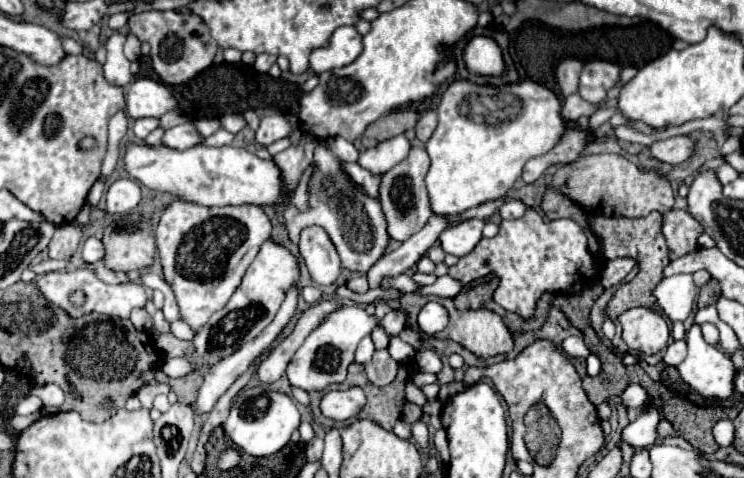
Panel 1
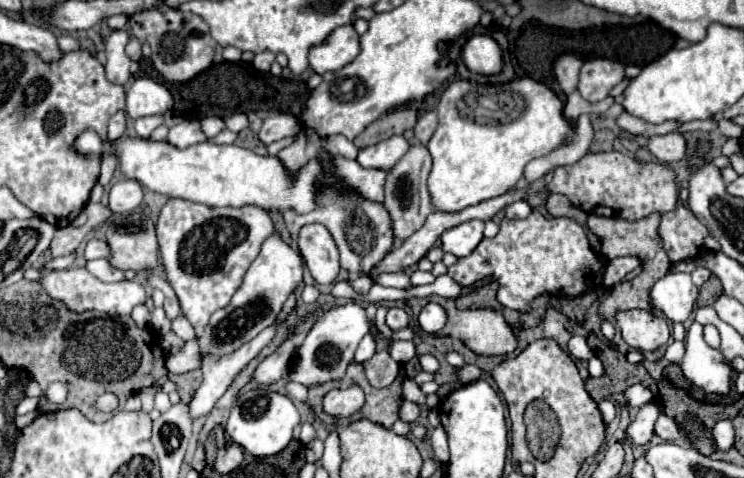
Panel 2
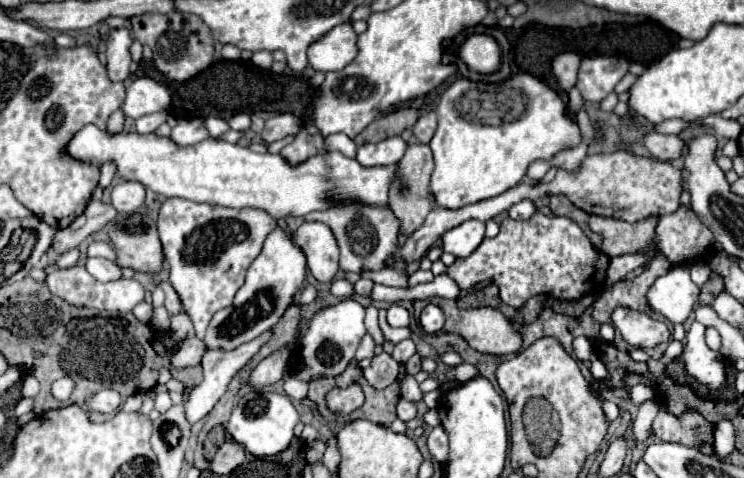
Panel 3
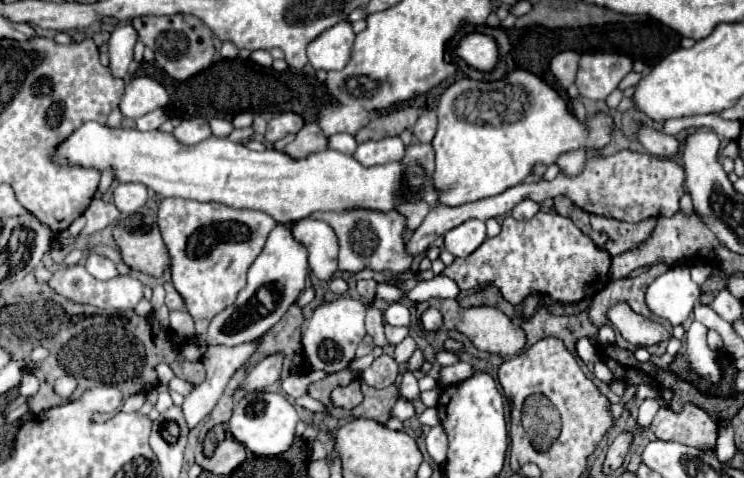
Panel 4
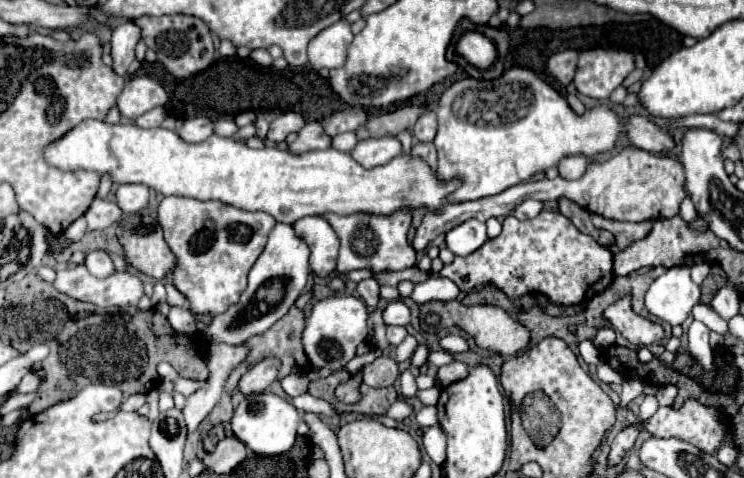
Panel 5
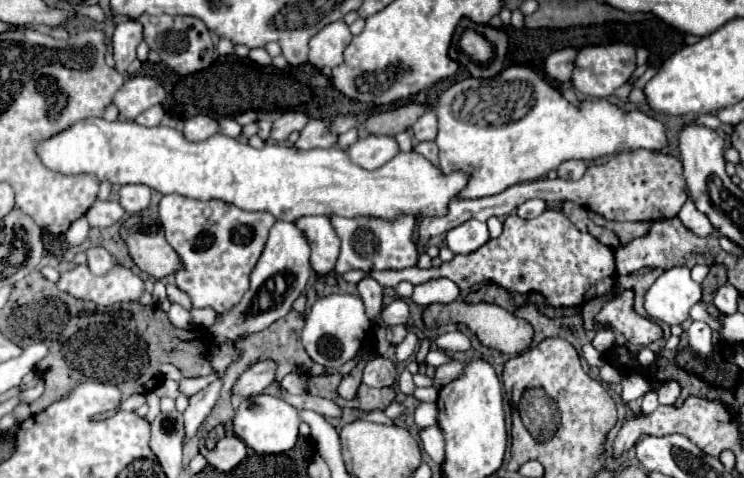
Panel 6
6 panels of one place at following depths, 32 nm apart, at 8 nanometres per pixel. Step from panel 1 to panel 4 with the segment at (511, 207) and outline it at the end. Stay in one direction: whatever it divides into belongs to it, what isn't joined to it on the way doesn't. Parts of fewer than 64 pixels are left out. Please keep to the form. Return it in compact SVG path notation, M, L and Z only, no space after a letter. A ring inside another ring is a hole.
M522 200L520 204L516 204L516 206L512 208L510 216L516 218L516 220L530 220L538 210L540 210L540 208L538 208L538 204L536 204L534 200Z

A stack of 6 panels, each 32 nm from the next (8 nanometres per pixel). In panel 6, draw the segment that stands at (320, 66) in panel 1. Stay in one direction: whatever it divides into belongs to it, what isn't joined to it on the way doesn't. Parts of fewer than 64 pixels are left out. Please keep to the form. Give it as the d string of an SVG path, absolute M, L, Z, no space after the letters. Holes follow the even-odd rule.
M338 20L322 28L312 40L310 40L310 52L308 60L314 68L334 68L340 66L344 60L344 50L350 44L352 34L348 30L348 24Z

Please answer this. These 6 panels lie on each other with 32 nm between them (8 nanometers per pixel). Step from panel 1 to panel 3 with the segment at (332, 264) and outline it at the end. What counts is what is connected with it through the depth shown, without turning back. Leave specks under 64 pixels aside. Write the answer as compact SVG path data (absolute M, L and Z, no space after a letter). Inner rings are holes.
M304 222L294 234L294 242L302 248L312 276L330 284L338 272L338 248L332 230L320 222Z

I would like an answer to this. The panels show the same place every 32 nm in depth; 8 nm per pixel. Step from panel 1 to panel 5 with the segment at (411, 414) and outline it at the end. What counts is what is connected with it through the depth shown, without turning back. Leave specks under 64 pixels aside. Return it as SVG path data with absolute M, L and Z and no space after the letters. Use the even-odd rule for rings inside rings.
M398 400L398 402L394 402L392 404L392 408L388 410L388 416L390 418L396 418L396 420L404 420L404 418L408 418L408 416L412 416L412 406L406 402L406 400Z

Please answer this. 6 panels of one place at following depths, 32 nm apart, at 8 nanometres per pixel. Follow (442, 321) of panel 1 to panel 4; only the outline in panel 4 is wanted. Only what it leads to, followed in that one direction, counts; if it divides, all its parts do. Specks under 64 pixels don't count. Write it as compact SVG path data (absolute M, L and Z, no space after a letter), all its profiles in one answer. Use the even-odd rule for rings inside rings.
M428 308L424 314L422 314L422 326L430 332L438 330L442 326L442 314L436 310L436 308Z

